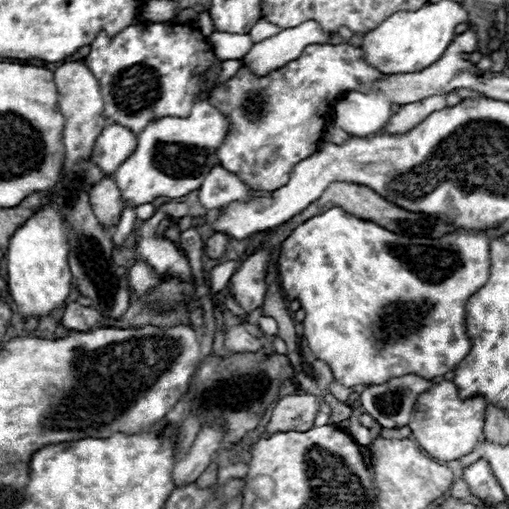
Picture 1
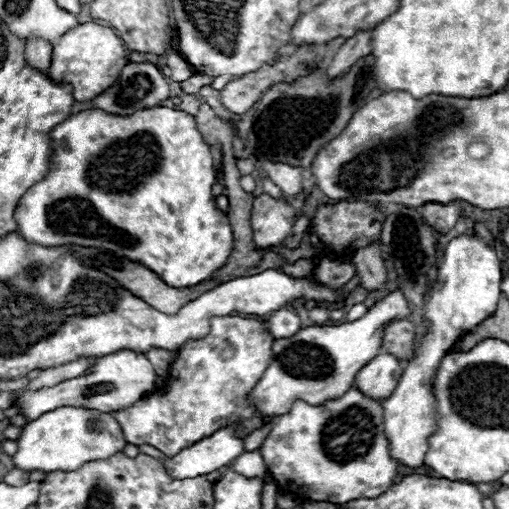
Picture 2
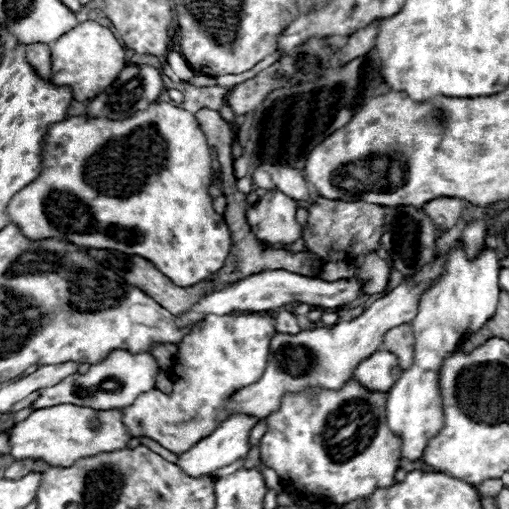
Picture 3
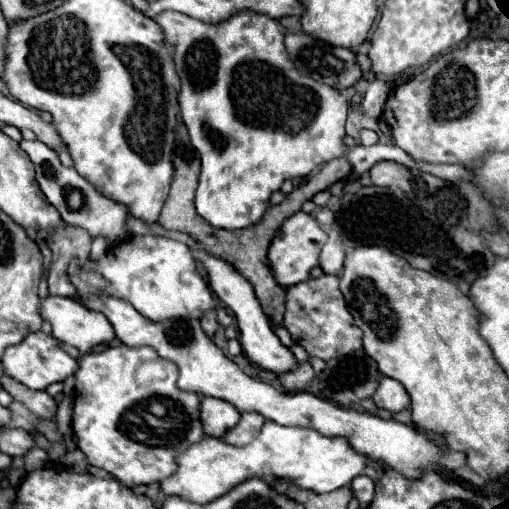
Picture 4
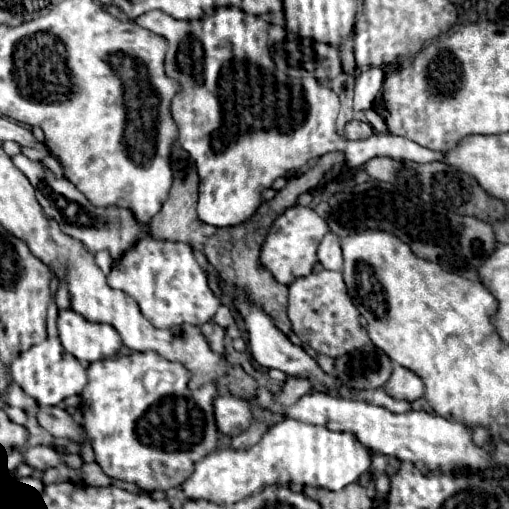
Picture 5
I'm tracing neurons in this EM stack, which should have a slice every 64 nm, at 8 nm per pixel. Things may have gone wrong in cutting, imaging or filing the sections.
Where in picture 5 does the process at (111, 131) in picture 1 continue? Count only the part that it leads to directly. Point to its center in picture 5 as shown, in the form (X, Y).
(233, 415)

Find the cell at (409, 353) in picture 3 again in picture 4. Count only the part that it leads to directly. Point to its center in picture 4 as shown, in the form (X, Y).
(246, 431)

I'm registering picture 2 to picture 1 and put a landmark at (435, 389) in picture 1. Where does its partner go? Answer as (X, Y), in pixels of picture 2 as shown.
(96, 95)

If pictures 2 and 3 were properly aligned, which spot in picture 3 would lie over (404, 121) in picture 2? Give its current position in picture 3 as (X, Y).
(404, 121)

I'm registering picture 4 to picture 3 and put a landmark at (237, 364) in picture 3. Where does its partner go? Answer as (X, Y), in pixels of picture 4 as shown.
(151, 294)

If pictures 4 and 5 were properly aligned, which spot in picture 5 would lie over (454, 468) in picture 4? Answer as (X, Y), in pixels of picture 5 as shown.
(469, 453)

